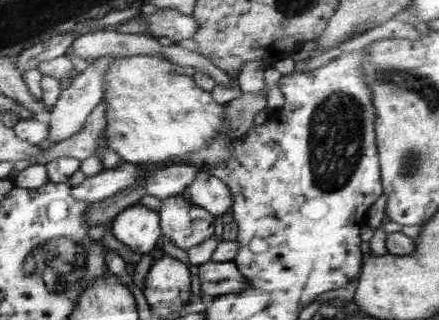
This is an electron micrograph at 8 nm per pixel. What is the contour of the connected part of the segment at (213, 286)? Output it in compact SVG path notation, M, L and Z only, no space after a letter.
M207 261L198 266L198 275L201 291L206 295L216 297L230 292L244 291L246 287L250 289L250 283L246 282L234 261L222 263Z

